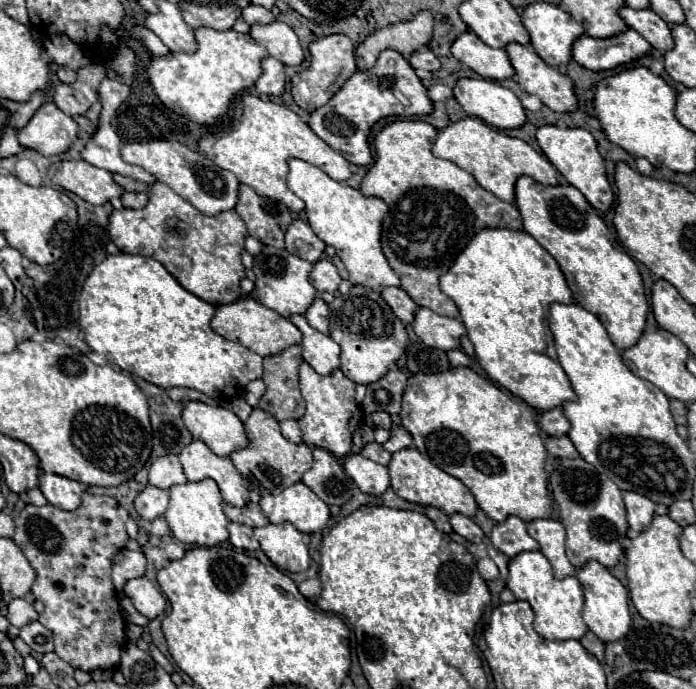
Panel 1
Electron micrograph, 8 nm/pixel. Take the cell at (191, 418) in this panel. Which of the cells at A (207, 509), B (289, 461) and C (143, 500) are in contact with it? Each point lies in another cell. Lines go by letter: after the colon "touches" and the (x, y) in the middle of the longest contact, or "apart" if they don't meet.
A: apart
B: touches (247, 438)
C: apart

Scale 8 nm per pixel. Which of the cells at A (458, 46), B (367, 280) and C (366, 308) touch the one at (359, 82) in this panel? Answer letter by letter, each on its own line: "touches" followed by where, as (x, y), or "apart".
A: apart
B: apart
C: apart

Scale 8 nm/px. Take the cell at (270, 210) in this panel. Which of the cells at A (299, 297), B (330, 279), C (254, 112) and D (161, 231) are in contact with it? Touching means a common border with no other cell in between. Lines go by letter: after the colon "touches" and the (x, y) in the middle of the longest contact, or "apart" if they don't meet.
A: touches (274, 246)
B: apart
C: touches (269, 198)
D: touches (243, 221)

